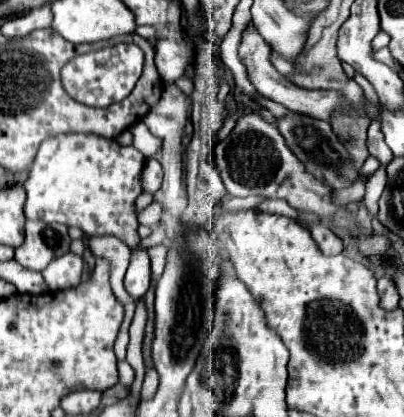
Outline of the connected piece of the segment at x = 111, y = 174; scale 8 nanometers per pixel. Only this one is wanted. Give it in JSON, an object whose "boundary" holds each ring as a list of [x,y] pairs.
{"boundary":[[[57,135],[41,143],[35,163],[25,181],[25,217],[29,221],[63,223],[67,227],[81,227],[87,235],[115,235],[129,247],[139,243],[137,215],[133,203],[141,193],[139,175],[145,165],[145,157],[133,147],[123,147],[111,139],[99,139],[97,135]]]}

